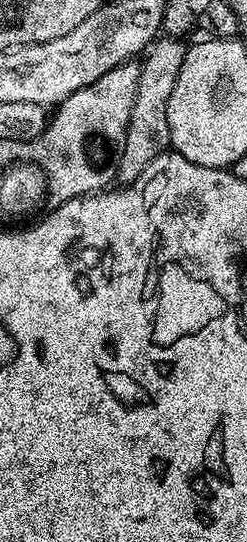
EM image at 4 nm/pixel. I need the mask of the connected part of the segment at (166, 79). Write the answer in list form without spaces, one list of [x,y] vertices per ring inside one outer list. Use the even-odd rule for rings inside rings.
[[[162,35],[145,50],[140,64],[140,83],[136,91],[136,101],[132,103],[132,119],[128,123],[128,135],[120,147],[122,158],[116,161],[116,177],[119,182],[135,181],[161,153],[170,149],[168,131],[168,99],[172,96],[172,87],[176,87],[176,75],[184,67],[184,55],[188,45],[185,40]]]

